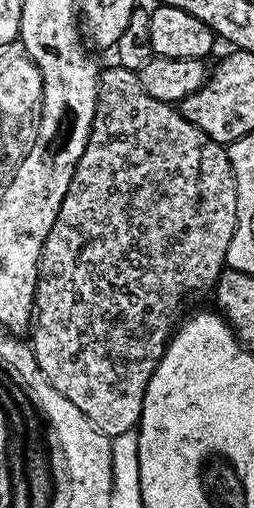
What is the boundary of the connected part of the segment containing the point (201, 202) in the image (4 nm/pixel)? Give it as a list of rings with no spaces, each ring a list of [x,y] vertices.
[[[110,65],[106,71],[104,68],[99,75],[97,108],[87,149],[83,149],[83,157],[79,157],[79,165],[67,189],[67,197],[63,197],[59,217],[55,217],[55,225],[51,225],[51,233],[47,233],[47,241],[43,245],[37,270],[37,288],[31,324],[31,336],[33,335],[31,346],[43,377],[47,377],[47,381],[55,389],[59,389],[59,393],[63,393],[63,396],[76,405],[80,412],[85,413],[90,422],[104,435],[114,437],[132,431],[140,424],[145,390],[182,318],[181,306],[184,305],[185,299],[191,298],[196,291],[209,293],[217,286],[217,280],[226,270],[227,245],[231,245],[236,224],[237,190],[228,150],[211,137],[207,137],[207,133],[191,125],[191,121],[183,118],[174,104],[164,103],[147,94],[142,89],[141,82],[137,80],[137,72],[116,65]]]

